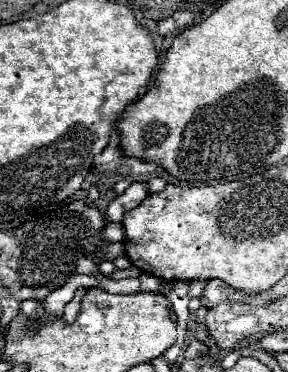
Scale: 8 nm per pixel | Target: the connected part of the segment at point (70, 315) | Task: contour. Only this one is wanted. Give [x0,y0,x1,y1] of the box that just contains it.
[64,288,86,324]

